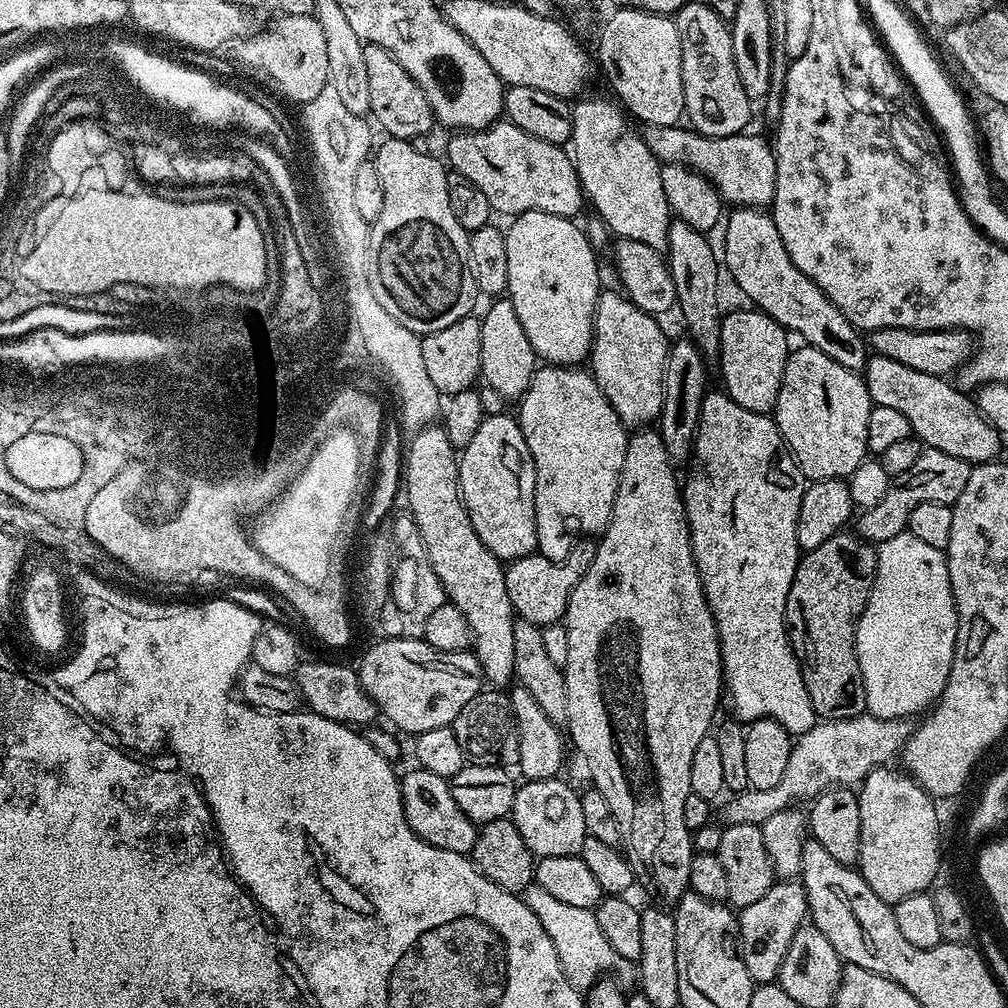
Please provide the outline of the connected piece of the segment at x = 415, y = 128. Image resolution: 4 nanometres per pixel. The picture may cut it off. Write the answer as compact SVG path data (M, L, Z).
M377 44L364 45L363 61L366 62L367 89L370 90L369 113L371 119L381 124L388 131L389 137L397 140L413 140L416 135L428 136L434 128L434 117L422 86L398 66L398 62L389 52Z

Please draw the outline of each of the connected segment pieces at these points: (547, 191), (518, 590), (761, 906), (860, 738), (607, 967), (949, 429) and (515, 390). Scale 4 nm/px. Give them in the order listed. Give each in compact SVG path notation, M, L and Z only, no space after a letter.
M497 122L489 128L460 130L448 140L448 160L451 171L461 172L490 202L493 213L515 218L523 212L545 212L555 216L579 217L586 197L580 186L575 163L559 144L542 142L518 130L518 126Z
M539 554L511 561L504 569L506 594L510 594L512 611L519 619L538 625L558 624L568 610L572 587L579 582L584 568L571 568L571 563L551 560Z
M799 879L785 880L783 882L773 883L772 888L758 898L758 902L750 906L739 909L738 912L738 951L750 978L754 982L772 982L780 975L780 966L782 958L790 946L790 938L794 938L797 928L800 927L802 920L796 915L805 911L804 886Z
M862 715L845 720L820 720L806 734L795 737L790 754L790 762L786 762L786 774L782 774L782 782L770 790L754 790L748 788L745 791L729 795L728 801L718 808L718 816L725 825L729 824L758 824L766 822L770 814L778 814L778 810L799 805L799 800L811 802L824 793L827 788L837 786L856 786L873 768L879 768L895 761L904 750L904 744L910 738L914 727L911 719L891 720L890 718L878 718L877 716Z
M535 882L524 888L522 898L526 902L526 906L530 906L530 910L538 918L538 922L542 922L542 930L546 930L550 942L554 942L554 950L558 950L558 962L562 966L566 978L574 987L587 990L591 988L594 981L601 979L605 974L615 974L617 977L627 974L630 962L626 958L614 954L610 942L606 942L606 937L602 935L593 909L558 902L558 898L551 896Z
M869 355L862 369L862 379L875 406L890 406L899 410L910 422L912 435L921 444L954 454L967 464L987 464L995 461L1000 452L1001 433L976 409L975 399L967 391L959 392L945 377L922 374L911 366L902 366L894 358Z
M496 298L479 317L482 330L482 362L480 375L483 383L494 386L505 401L516 402L530 386L532 375L538 367L538 357L534 346L530 346L530 338L526 338L526 330L522 330L522 322L518 322L518 314L514 314L512 301L507 298Z

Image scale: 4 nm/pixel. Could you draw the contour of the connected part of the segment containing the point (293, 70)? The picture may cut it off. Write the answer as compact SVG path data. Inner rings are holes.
M315 15L276 18L272 28L235 41L236 60L244 68L265 76L290 103L314 102L329 87L326 39Z

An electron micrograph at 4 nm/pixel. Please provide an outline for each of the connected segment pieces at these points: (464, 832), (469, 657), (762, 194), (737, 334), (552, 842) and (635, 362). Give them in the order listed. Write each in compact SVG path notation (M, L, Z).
M419 766L413 772L400 776L402 790L402 806L406 814L406 822L410 830L430 846L438 846L442 850L454 850L454 854L468 856L476 841L478 826L462 810L458 810L458 802L454 802L451 783L443 780L438 774L430 774L430 770Z
M423 638L377 641L358 663L360 684L376 703L377 713L383 719L385 716L393 729L415 734L449 727L458 718L458 710L482 691L484 671L475 651L434 650Z
M647 125L642 135L646 146L655 154L661 164L681 164L701 172L709 182L716 185L721 201L732 203L741 208L767 209L776 193L776 154L771 143L768 144L760 136L748 136L747 131L737 136L704 136L688 126L654 126Z
M747 307L740 308L729 316L727 313L720 321L718 363L720 376L724 379L722 388L734 402L738 402L738 406L768 414L778 402L778 390L782 386L782 374L786 370L790 351L790 336L777 320L755 307Z
M563 779L554 780L529 780L521 783L516 790L514 806L510 813L510 819L518 828L518 834L522 836L522 842L532 851L533 857L544 856L578 856L582 850L582 842L588 837L586 821L582 818L582 802L580 792L572 789L570 785L563 784Z
M620 290L601 291L596 309L594 310L594 322L592 323L592 351L590 353L590 375L596 380L598 390L614 406L618 418L629 430L640 430L657 419L662 410L664 401L664 387L662 386L662 370L666 366L666 354L670 337L664 333L661 321L652 316L646 310L634 306L634 302L628 299Z

